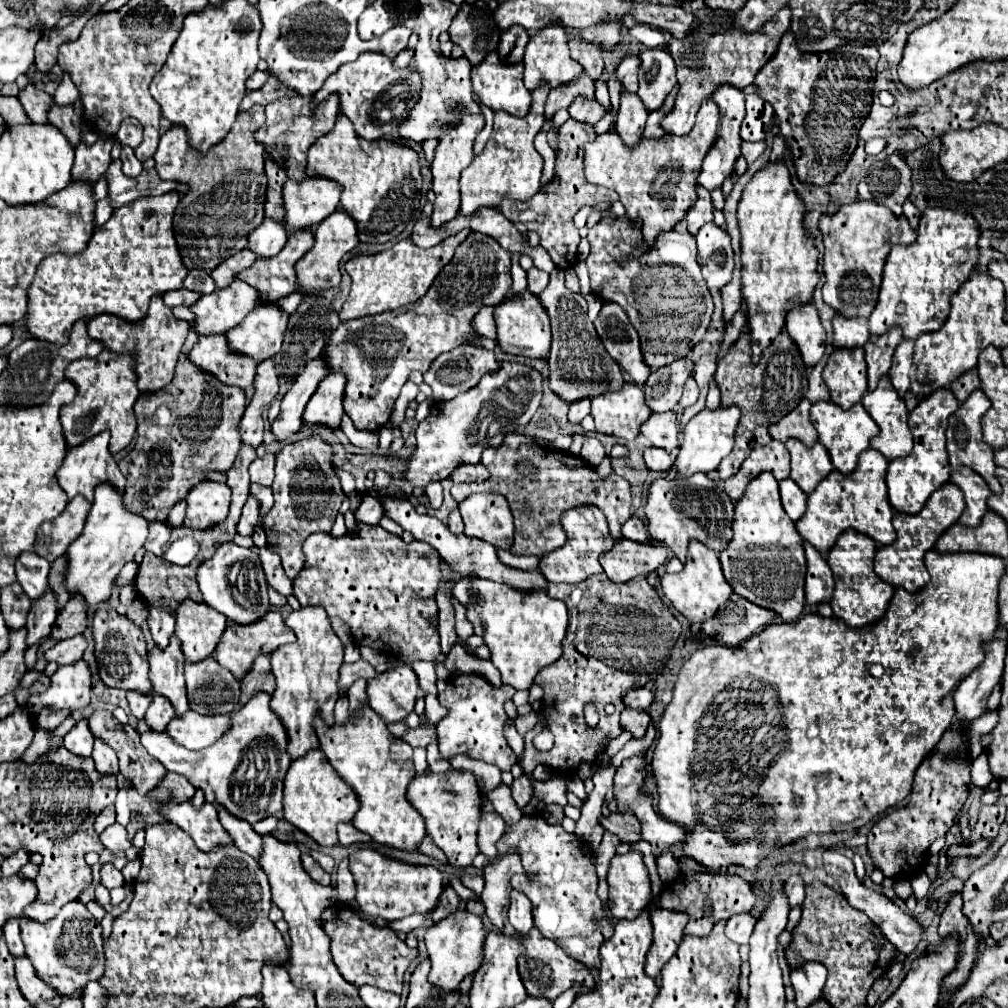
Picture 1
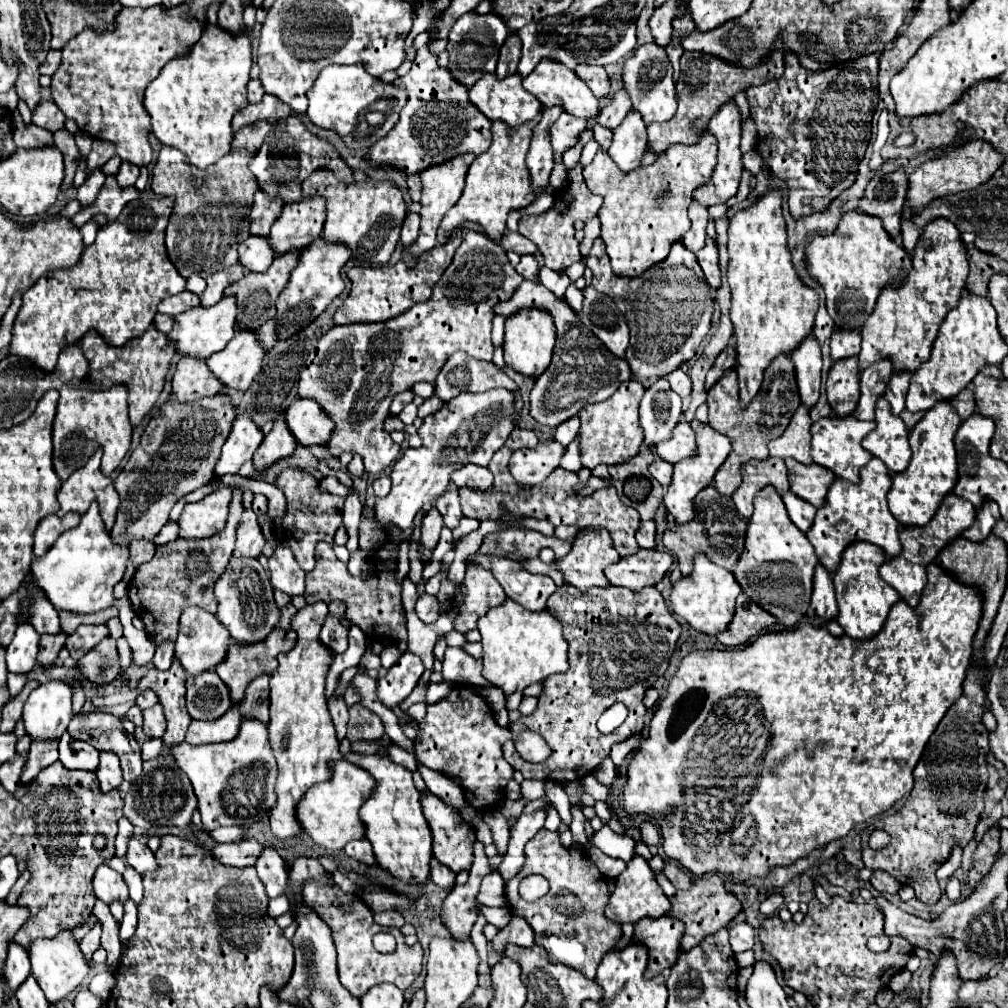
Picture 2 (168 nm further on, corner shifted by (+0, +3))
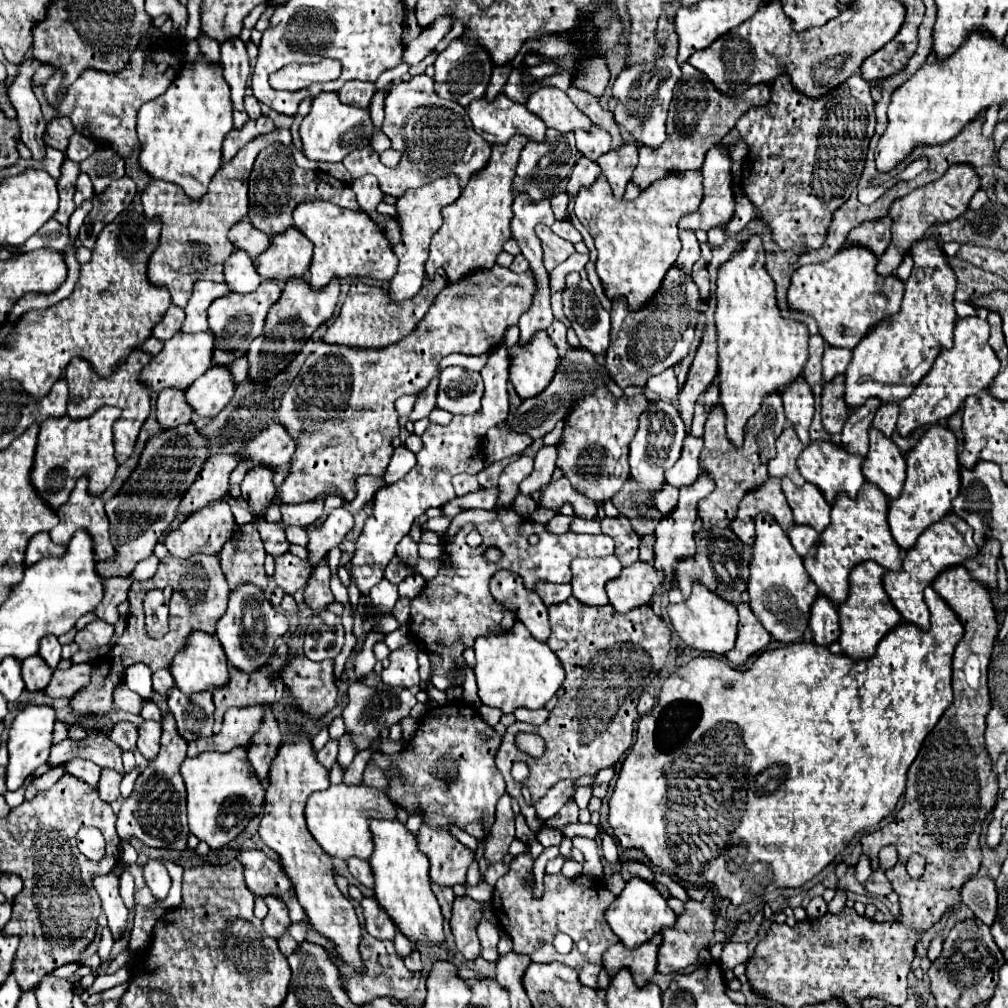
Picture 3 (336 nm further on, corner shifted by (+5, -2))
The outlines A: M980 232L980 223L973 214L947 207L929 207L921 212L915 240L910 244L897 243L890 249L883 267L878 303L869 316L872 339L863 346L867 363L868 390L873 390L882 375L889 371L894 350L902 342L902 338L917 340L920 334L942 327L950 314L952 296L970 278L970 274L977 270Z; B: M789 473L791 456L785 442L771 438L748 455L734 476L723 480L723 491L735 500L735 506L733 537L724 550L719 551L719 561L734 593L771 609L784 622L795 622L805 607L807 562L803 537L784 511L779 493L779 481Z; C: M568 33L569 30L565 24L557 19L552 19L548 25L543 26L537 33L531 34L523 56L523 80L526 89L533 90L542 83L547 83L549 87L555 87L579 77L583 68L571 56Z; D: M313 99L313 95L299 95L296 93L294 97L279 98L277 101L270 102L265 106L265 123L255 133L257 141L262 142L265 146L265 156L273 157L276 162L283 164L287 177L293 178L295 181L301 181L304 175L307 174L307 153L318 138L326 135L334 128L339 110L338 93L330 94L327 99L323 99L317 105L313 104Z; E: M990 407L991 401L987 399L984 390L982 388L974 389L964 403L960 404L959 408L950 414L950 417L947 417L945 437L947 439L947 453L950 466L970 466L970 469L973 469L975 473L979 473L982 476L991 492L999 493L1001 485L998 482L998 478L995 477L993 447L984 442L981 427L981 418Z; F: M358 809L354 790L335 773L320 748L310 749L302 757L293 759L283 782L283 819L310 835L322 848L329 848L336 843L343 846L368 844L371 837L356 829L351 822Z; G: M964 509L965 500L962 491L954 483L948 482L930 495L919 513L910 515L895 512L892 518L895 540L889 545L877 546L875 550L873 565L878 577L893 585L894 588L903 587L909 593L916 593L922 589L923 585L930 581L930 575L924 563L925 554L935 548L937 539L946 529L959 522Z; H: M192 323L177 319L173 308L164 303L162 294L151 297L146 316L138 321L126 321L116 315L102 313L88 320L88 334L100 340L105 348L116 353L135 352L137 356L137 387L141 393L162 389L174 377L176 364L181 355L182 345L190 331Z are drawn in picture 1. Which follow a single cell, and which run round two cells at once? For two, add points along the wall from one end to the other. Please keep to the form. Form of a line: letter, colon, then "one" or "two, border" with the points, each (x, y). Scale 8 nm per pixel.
A: two, border (903, 337), (900, 327), (893, 325), (872, 339)
B: two, border (778, 482), (768, 471), (763, 471), (747, 483), (742, 494), (735, 500)
C: one
D: one
E: one
F: two, border (350, 822), (342, 821), (336, 827), (336, 836), (339, 842)
G: one
H: one

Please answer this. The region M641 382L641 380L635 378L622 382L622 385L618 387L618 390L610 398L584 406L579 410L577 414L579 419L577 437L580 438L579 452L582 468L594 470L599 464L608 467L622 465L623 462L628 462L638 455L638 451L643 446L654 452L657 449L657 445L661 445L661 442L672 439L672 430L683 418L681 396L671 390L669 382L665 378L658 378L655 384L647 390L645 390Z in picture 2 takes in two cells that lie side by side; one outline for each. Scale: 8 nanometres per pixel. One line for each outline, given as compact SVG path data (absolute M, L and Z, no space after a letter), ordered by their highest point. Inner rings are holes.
M635 378L622 382L618 390L602 402L584 406L579 410L580 438L579 452L582 468L594 470L599 464L603 466L622 465L632 460L643 448L643 433L639 427L639 402L645 388L641 380Z
M665 378L645 390L639 402L639 427L644 448L657 449L661 442L672 439L672 430L683 418L681 396L674 393Z

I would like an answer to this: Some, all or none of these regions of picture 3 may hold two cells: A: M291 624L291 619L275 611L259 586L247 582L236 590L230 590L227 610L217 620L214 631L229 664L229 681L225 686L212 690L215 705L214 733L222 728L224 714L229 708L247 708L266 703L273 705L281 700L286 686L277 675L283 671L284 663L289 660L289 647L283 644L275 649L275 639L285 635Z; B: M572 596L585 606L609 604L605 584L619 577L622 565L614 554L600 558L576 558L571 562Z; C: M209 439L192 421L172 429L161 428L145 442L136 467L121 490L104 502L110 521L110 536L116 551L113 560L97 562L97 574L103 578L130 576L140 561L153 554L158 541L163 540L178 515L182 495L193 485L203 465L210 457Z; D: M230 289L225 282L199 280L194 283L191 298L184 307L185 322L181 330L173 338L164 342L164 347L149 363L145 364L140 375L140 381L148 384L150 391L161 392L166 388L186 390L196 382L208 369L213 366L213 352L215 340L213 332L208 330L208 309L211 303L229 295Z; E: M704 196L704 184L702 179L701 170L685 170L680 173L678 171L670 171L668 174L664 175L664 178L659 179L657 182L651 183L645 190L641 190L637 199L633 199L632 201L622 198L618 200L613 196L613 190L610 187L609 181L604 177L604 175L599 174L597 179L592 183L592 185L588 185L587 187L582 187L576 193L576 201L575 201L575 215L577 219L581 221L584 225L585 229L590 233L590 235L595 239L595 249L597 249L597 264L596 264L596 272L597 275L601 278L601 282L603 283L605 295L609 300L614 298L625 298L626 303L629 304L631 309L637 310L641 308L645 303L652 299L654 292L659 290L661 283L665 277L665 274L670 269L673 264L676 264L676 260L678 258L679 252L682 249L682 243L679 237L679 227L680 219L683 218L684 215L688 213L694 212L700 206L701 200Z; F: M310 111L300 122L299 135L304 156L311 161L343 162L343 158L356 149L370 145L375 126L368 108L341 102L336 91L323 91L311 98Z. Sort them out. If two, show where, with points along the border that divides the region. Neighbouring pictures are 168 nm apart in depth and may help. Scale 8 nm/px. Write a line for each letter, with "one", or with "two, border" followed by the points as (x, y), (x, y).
A: two, border (276, 649), (265, 664), (249, 673), (238, 669), (234, 665), (229, 665)
B: one
C: one
D: two, border (179, 330), (187, 333), (207, 330)
E: one
F: one

